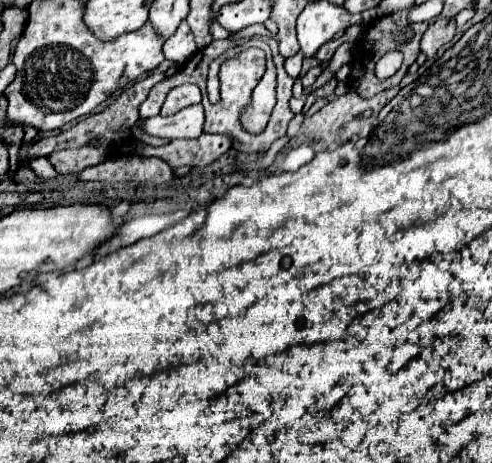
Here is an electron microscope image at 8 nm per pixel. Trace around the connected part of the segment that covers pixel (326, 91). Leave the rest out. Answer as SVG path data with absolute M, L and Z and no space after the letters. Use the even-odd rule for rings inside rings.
M332 78L328 84L324 84L322 88L318 88L316 92L312 92L312 94L306 98L306 104L304 104L304 114L308 112L308 108L310 108L316 100L320 100L320 98L330 98L330 96L332 96L332 92L334 92L334 88L336 88L336 78Z

